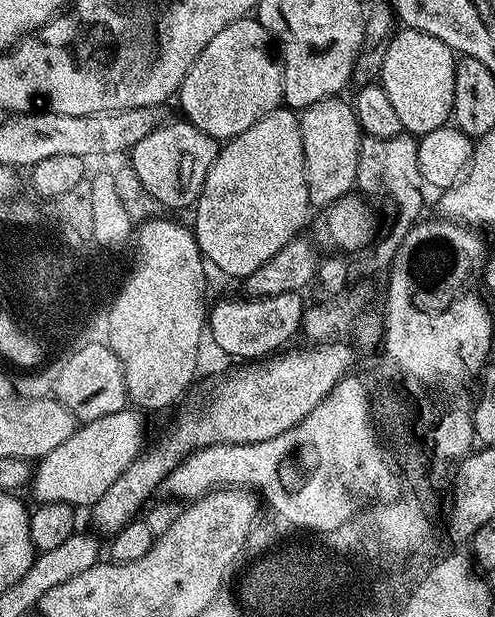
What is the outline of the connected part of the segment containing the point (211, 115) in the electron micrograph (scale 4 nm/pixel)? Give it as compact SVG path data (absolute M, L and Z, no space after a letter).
M254 17L238 19L228 29L220 29L188 69L176 99L182 102L183 116L193 127L219 141L229 141L244 129L252 129L260 117L284 103L282 61L270 31Z

